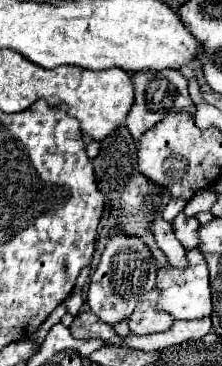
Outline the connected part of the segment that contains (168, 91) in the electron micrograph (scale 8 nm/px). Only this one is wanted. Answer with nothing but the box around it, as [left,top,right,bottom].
[125,70,195,142]

